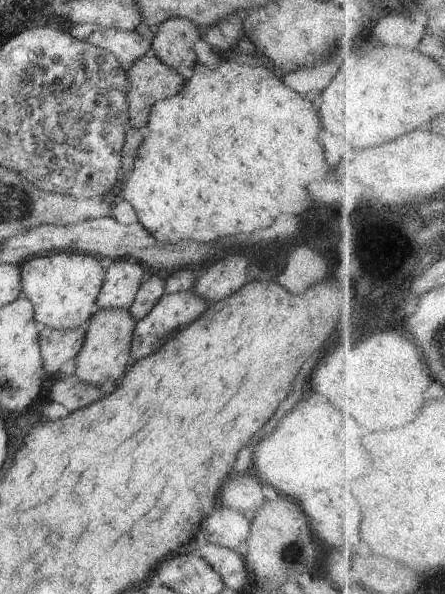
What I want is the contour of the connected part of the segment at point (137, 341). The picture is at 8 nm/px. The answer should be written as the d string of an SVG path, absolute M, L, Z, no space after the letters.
M192 289L178 294L165 294L143 319L135 323L129 356L130 363L140 357L150 355L150 351L156 351L158 345L162 343L162 339L166 339L166 335L174 333L174 329L178 329L178 327L193 323L208 307L208 303L195 294Z

